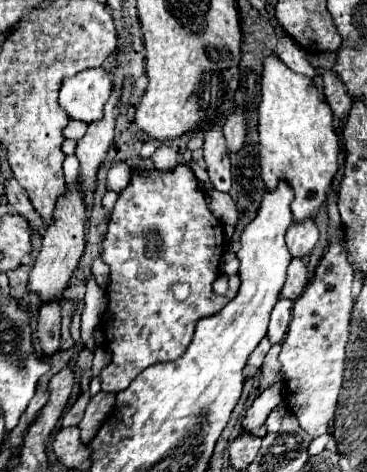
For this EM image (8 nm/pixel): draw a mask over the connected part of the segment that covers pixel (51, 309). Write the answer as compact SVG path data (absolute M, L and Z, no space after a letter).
M57 301L53 303L45 303L39 309L39 317L37 317L37 341L41 345L43 355L51 355L59 349L59 341L61 341L61 305Z

